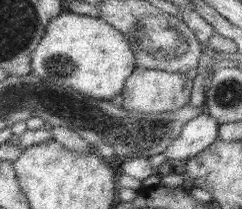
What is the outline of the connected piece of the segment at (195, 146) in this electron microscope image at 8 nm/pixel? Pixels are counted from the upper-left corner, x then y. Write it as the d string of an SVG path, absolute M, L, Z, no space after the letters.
M204 112L185 123L179 136L163 152L168 159L189 160L218 139L220 122Z

